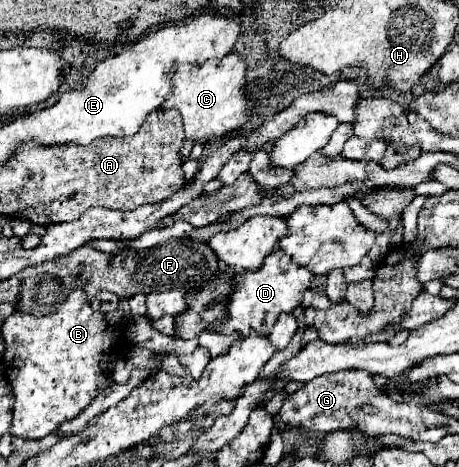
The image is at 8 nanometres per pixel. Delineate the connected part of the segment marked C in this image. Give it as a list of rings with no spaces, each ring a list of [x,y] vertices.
[[[228,54],[226,58],[212,58],[202,66],[180,64],[172,76],[174,92],[162,104],[162,110],[178,110],[182,116],[186,140],[190,142],[210,142],[212,138],[224,138],[228,132],[240,128],[250,116],[252,102],[246,98],[244,82],[246,64],[238,54]]]

